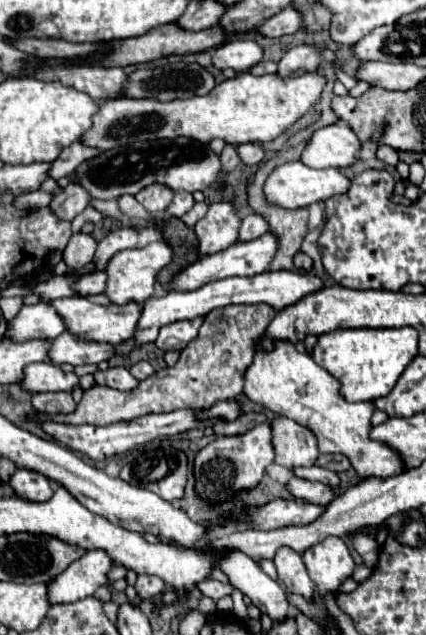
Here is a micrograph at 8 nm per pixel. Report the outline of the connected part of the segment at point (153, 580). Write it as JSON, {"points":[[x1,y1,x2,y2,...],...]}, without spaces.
{"points":[[141,573,141,575,137,575,135,589,137,589,137,593,139,593,141,597,153,599,153,597,157,597,157,595,165,589,165,583,163,583,163,579,159,579,159,577,155,577,155,575,145,575,145,573]]}

